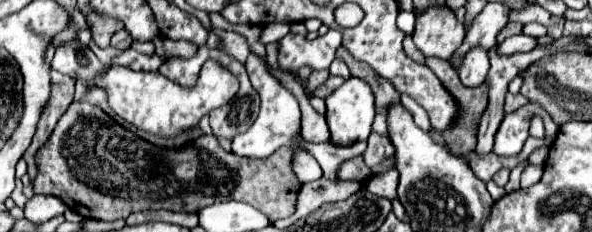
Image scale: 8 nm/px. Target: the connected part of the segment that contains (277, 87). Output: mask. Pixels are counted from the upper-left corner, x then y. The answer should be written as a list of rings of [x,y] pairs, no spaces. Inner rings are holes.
[[[255,53],[249,55],[245,67],[247,67],[253,87],[261,95],[261,111],[259,111],[259,117],[255,119],[255,123],[245,133],[241,133],[233,139],[233,153],[241,155],[241,157],[263,159],[263,157],[275,153],[281,145],[289,147],[293,135],[299,133],[299,127],[301,127],[299,125],[301,123],[301,109],[299,109],[297,99],[285,87],[281,87],[281,83],[273,75],[269,75],[265,63]]]

